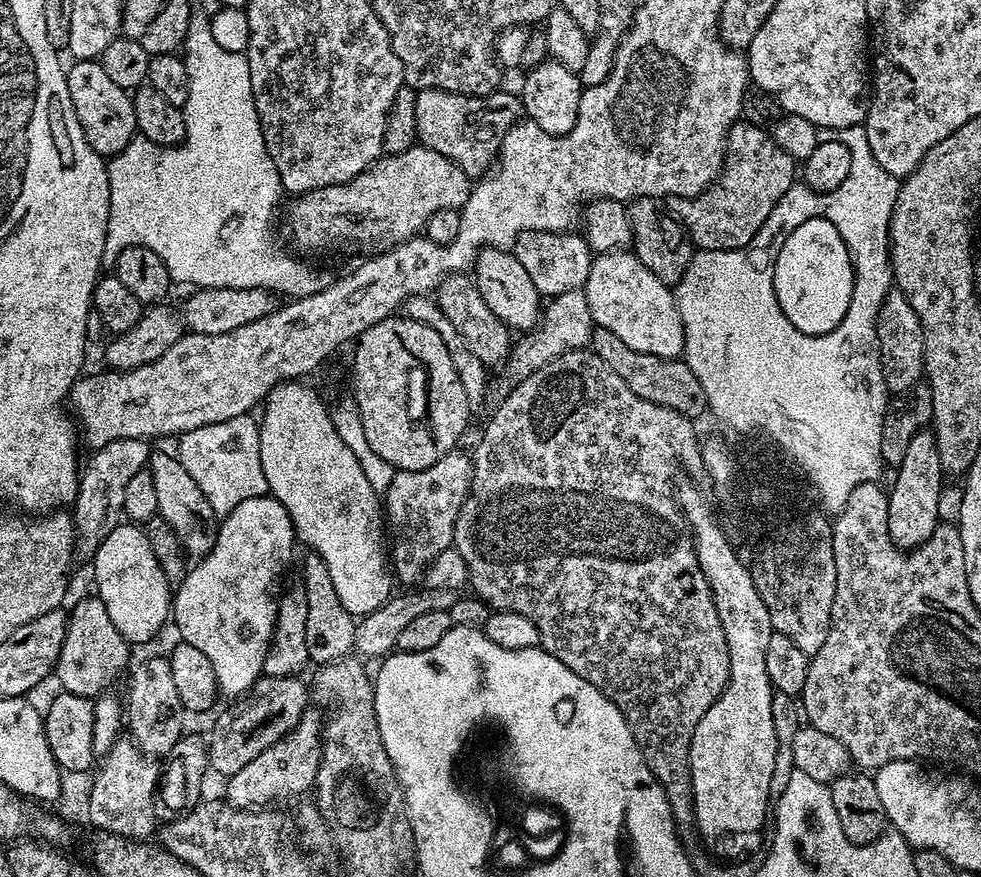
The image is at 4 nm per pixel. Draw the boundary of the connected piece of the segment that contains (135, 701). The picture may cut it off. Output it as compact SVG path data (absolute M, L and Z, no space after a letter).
M167 655L148 656L141 664L133 663L127 680L127 735L136 743L143 756L149 758L168 757L170 750L174 750L174 746L180 741L180 737L185 735L184 719L186 719L186 713L182 706L182 698L178 698L178 690Z

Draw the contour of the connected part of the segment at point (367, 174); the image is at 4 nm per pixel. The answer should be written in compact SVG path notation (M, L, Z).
M413 146L402 154L383 155L348 184L335 184L313 192L301 192L288 208L288 232L304 252L324 252L327 248L361 248L364 254L389 252L394 246L421 235L430 214L443 208L461 209L468 201L473 181L438 150Z

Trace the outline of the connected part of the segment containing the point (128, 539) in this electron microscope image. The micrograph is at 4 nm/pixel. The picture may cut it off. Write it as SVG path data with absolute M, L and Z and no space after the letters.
M271 494L246 498L246 502L238 502L238 506L234 506L234 510L230 510L230 514L219 521L212 549L207 556L189 567L186 578L173 589L168 584L166 574L162 574L162 566L158 566L158 558L154 558L147 531L139 524L121 522L114 530L110 530L110 534L106 534L96 555L91 557L92 576L96 579L94 592L106 606L106 614L110 614L110 622L114 622L118 634L122 634L122 638L126 638L132 646L150 643L163 630L168 611L172 608L176 628L180 631L179 639L202 650L202 654L206 654L206 658L210 658L210 663L214 665L221 697L239 698L249 692L264 675L266 654L280 605L280 579L292 560L295 548L298 548L296 531L290 514L286 514L286 506L282 506L282 502L275 500Z

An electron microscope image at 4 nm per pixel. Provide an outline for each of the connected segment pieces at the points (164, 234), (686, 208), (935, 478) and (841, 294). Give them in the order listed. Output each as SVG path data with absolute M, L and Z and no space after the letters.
M200 10L193 11L192 21L188 27L188 36L184 39L182 45L184 65L190 74L190 98L186 98L183 107L184 121L186 122L186 134L183 142L171 148L170 146L155 144L147 140L145 136L137 135L120 151L119 156L111 157L107 161L108 181L110 182L110 210L108 211L104 264L115 265L118 254L122 254L122 250L126 250L130 246L146 246L150 250L154 250L154 254L158 254L158 258L162 258L162 262L166 262L166 270L177 285L193 284L191 287L196 290L202 288L267 288L275 290L277 293L285 292L285 297L288 298L318 294L322 290L326 290L326 286L332 284L333 273L311 272L302 261L288 256L287 250L280 248L279 242L272 237L272 215L276 212L276 203L279 202L280 196L282 197L282 189L278 170L266 150L266 142L260 125L260 115L254 106L247 55L243 52L222 50L222 46L218 46L218 42L214 42L214 34L210 34L209 19L210 16L207 11L205 13L200 12Z
M737 122L730 126L728 137L724 143L724 165L720 174L709 184L704 192L696 196L670 196L667 197L666 207L673 213L687 239L700 250L730 250L741 248L758 234L762 222L770 218L770 210L778 206L778 198L786 194L798 180L798 164L793 160L778 142L774 142L771 131L765 130L761 125Z
M925 430L914 434L902 462L895 465L896 481L888 493L888 533L893 544L911 550L926 542L934 534L936 525L941 523L940 483L946 480L942 464L938 462L938 446L934 434Z
M812 218L794 228L775 259L772 289L782 312L807 336L830 333L841 324L853 296L852 255L832 222Z

